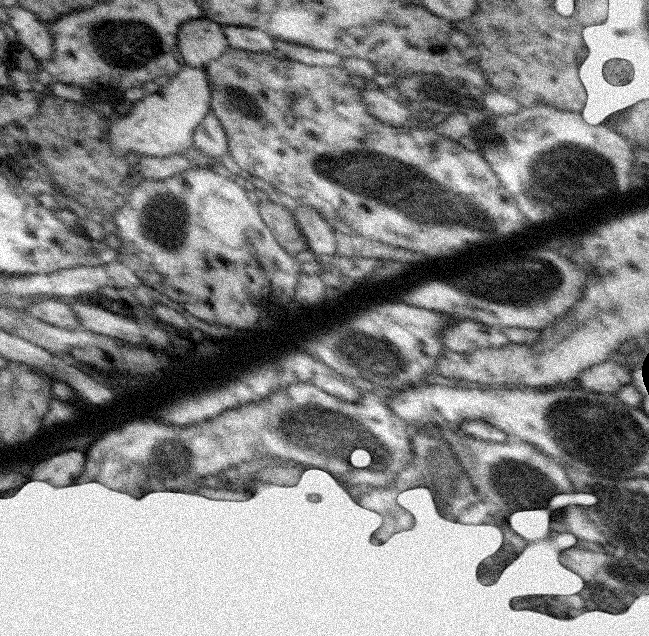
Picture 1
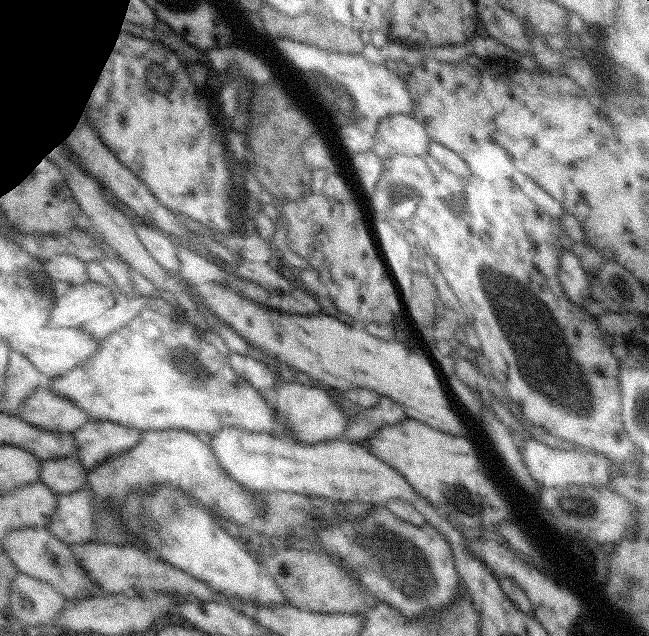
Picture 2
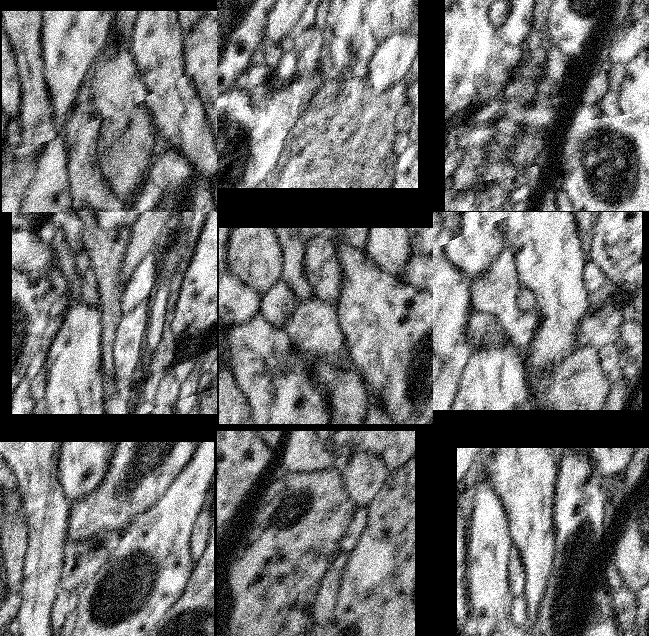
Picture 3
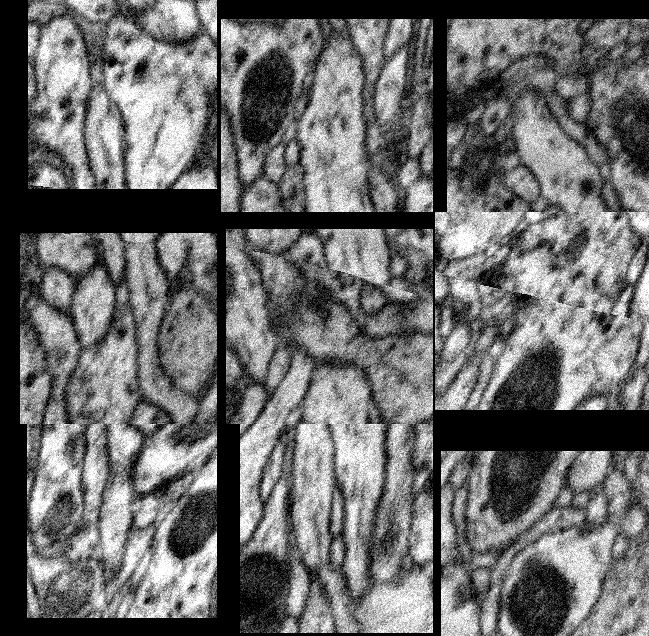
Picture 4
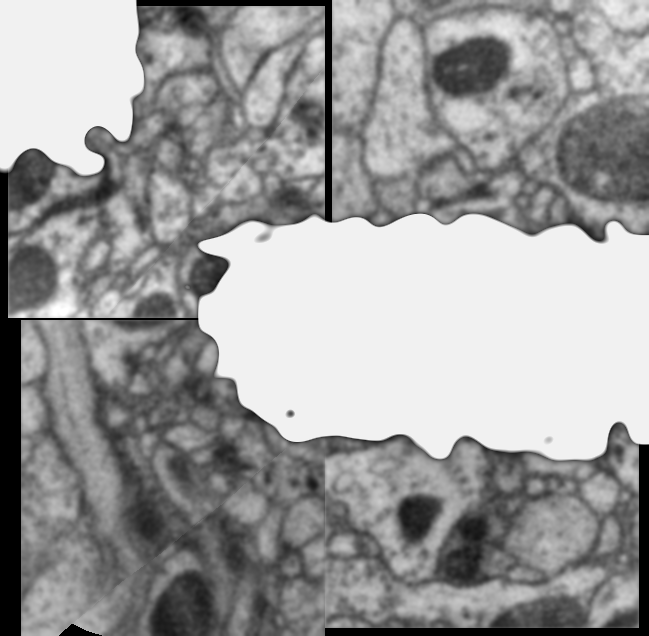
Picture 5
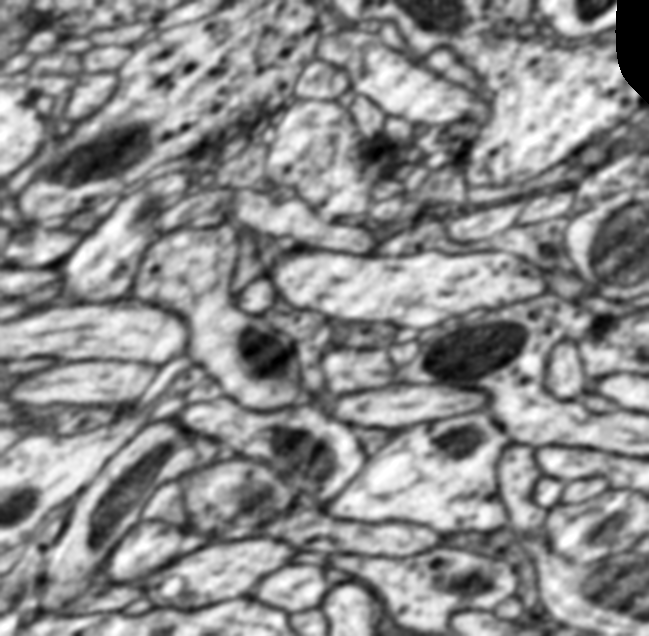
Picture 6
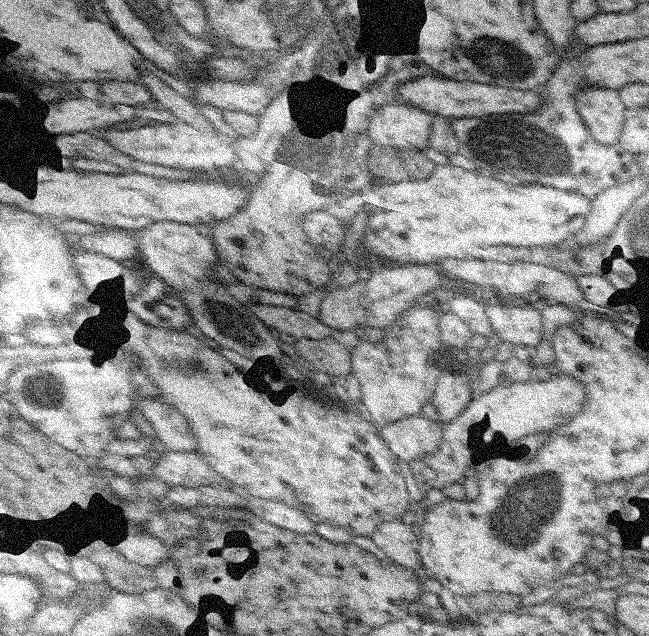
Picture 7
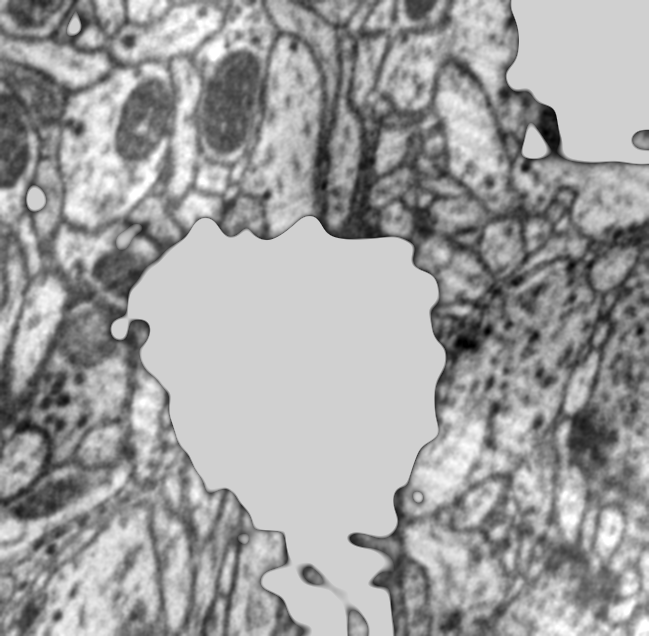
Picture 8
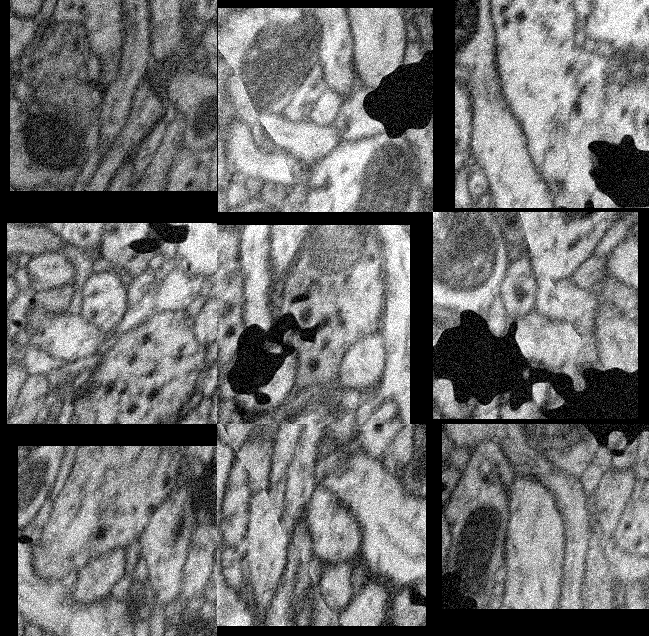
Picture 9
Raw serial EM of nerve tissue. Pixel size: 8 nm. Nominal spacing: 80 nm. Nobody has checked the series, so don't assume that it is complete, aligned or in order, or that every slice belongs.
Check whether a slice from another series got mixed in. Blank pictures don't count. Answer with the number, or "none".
5

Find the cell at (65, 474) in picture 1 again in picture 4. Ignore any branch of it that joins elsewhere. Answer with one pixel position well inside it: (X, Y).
(173, 20)

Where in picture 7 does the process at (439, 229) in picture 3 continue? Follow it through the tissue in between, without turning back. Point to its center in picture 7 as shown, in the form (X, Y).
(398, 126)

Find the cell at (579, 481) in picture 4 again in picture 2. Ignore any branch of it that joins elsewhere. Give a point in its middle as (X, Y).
(575, 281)

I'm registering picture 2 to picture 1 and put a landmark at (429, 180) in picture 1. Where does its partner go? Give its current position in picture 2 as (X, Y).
(561, 350)

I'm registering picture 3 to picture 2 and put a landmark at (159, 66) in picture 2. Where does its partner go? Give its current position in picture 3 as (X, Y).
(510, 12)

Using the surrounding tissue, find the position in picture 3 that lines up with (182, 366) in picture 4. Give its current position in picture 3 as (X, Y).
(118, 174)

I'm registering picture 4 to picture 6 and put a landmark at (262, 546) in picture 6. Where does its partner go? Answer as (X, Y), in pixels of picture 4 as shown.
(136, 322)

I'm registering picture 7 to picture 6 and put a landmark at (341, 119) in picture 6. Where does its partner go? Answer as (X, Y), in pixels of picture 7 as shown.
(425, 397)

